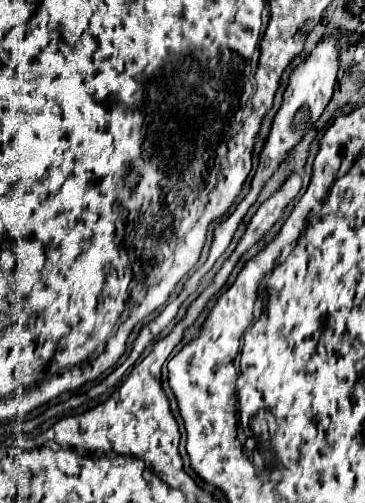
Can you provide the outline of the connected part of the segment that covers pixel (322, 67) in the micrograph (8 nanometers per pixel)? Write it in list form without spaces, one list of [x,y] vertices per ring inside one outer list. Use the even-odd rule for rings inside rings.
[[[334,29],[330,35],[324,35],[324,37],[316,43],[316,47],[292,69],[288,87],[284,89],[284,95],[282,95],[282,105],[280,105],[280,109],[278,109],[276,115],[274,115],[274,121],[272,121],[268,139],[266,139],[264,149],[262,149],[262,153],[260,153],[258,171],[256,171],[256,175],[254,175],[254,179],[252,179],[252,183],[250,183],[248,193],[246,193],[244,199],[238,203],[238,207],[234,209],[234,213],[228,215],[226,219],[222,219],[222,221],[218,221],[218,223],[214,225],[214,241],[212,241],[212,247],[210,247],[208,261],[206,261],[202,267],[198,267],[198,269],[194,271],[194,275],[186,281],[186,285],[184,285],[184,289],[180,291],[180,295],[178,295],[174,301],[170,301],[170,303],[164,307],[164,311],[162,311],[156,319],[152,319],[148,325],[144,325],[144,327],[140,329],[140,333],[138,333],[138,337],[136,337],[136,341],[134,341],[134,345],[132,345],[132,351],[130,351],[126,363],[122,363],[120,369],[112,371],[100,385],[96,385],[96,387],[90,391],[90,395],[100,395],[100,393],[104,393],[108,387],[112,387],[112,385],[118,383],[118,379],[122,377],[122,373],[132,365],[132,357],[138,357],[138,355],[144,351],[144,347],[146,347],[158,333],[162,333],[162,331],[168,327],[168,323],[176,317],[178,307],[182,305],[182,301],[184,301],[188,295],[192,295],[192,293],[196,291],[200,277],[202,277],[202,275],[214,265],[214,261],[226,251],[226,247],[228,247],[228,243],[230,243],[230,239],[232,239],[232,235],[234,235],[238,223],[240,223],[242,217],[246,215],[248,207],[256,201],[256,197],[258,197],[262,185],[266,183],[266,179],[270,179],[270,175],[272,175],[272,173],[276,171],[276,167],[286,159],[286,155],[290,153],[290,149],[304,137],[304,133],[308,131],[308,127],[314,125],[314,121],[322,115],[324,107],[328,105],[328,101],[330,101],[330,97],[332,97],[332,93],[334,93],[336,73],[338,73],[338,67],[340,67],[340,41],[342,41],[342,39],[344,39],[344,33],[342,33],[340,29]]]

